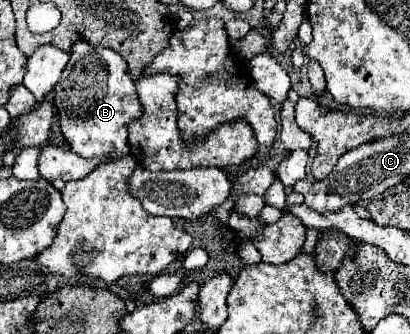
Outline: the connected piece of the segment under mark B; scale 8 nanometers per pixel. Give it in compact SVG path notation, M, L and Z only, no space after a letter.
M77 41L71 59L55 85L55 109L67 147L81 157L109 157L111 161L129 155L127 121L141 115L135 85L127 73L125 59L105 47Z

